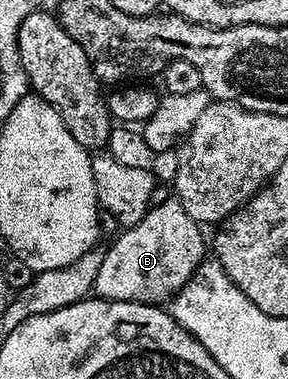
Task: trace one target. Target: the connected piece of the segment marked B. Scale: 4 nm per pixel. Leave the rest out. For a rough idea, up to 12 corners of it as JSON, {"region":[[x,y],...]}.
{"region":[[176,197],[101,255],[93,294],[165,304],[207,258]]}

